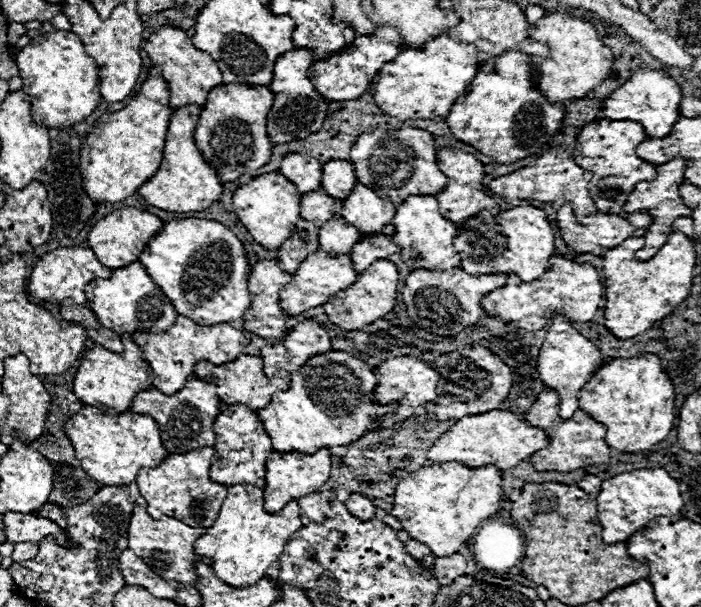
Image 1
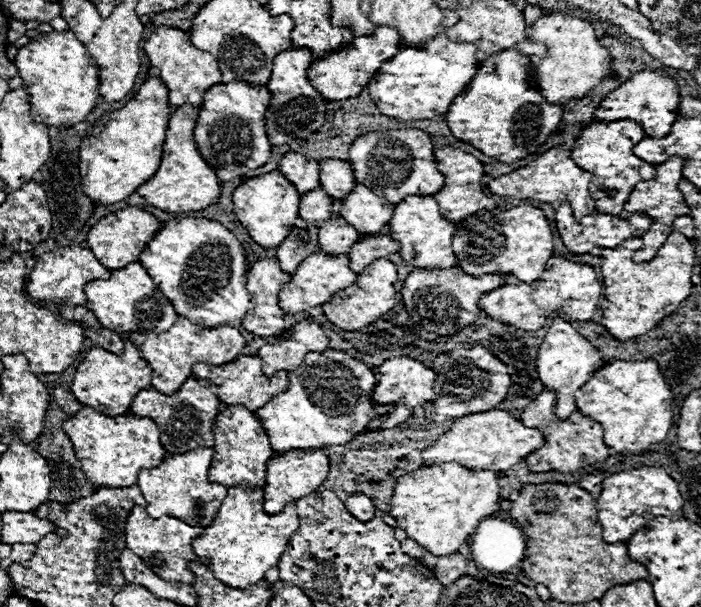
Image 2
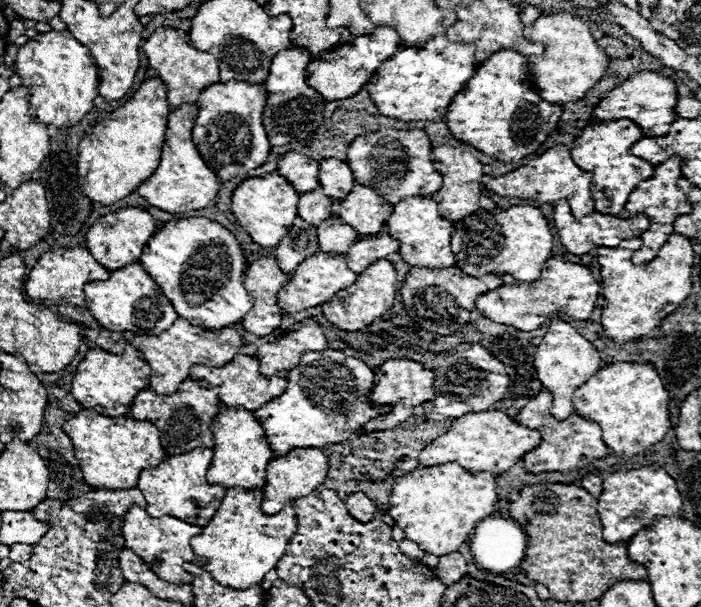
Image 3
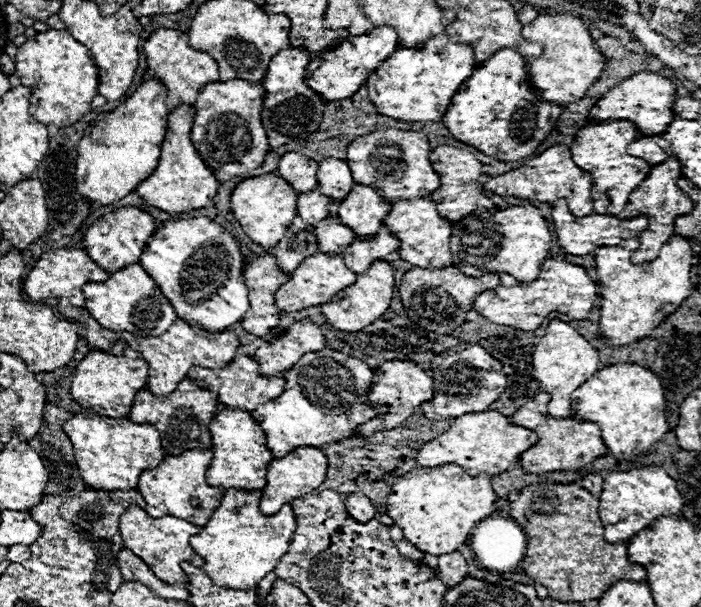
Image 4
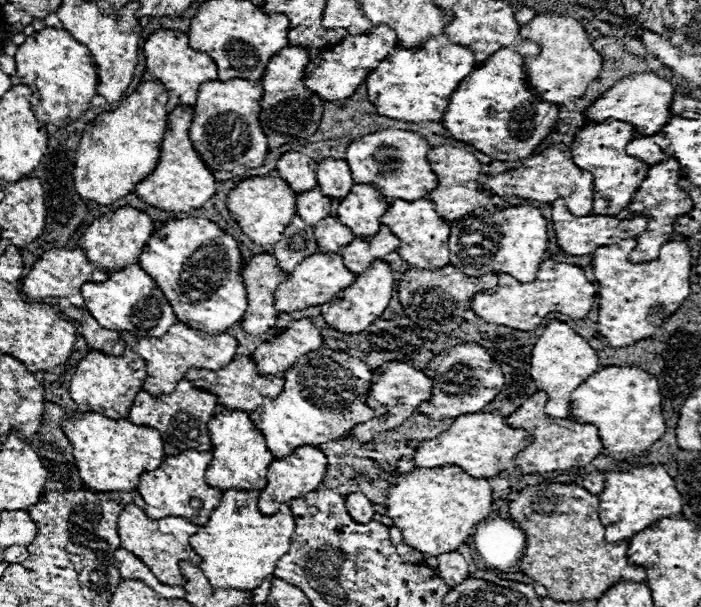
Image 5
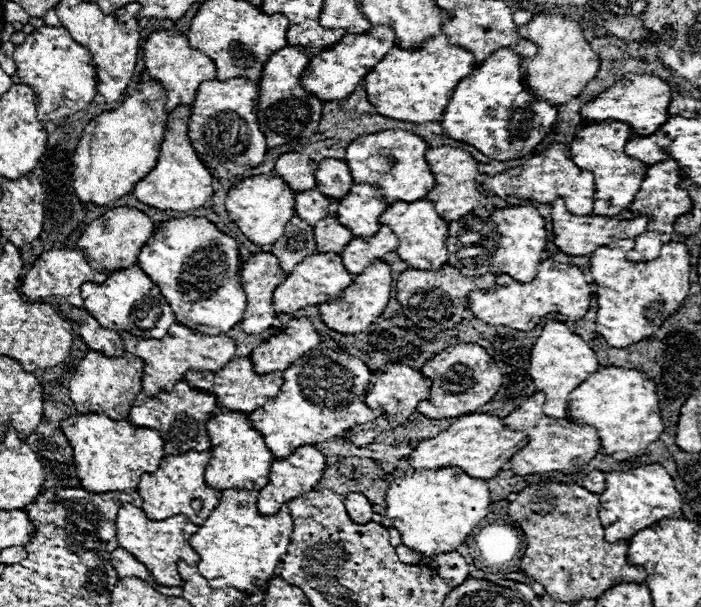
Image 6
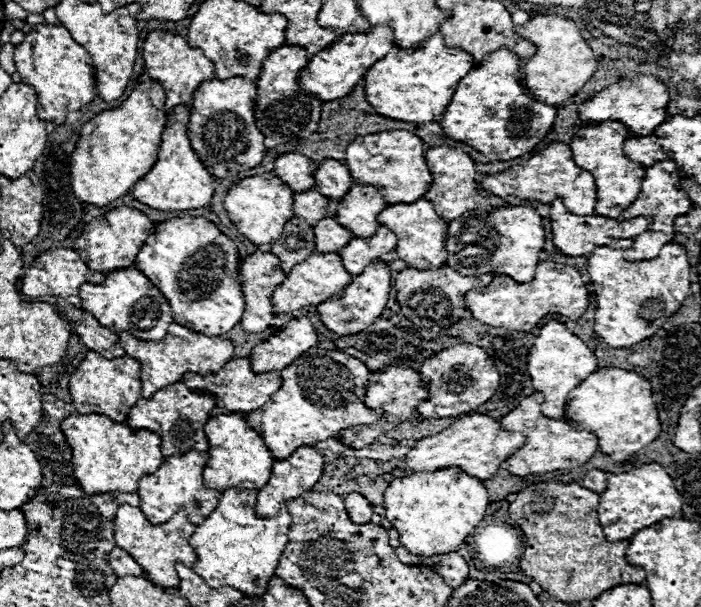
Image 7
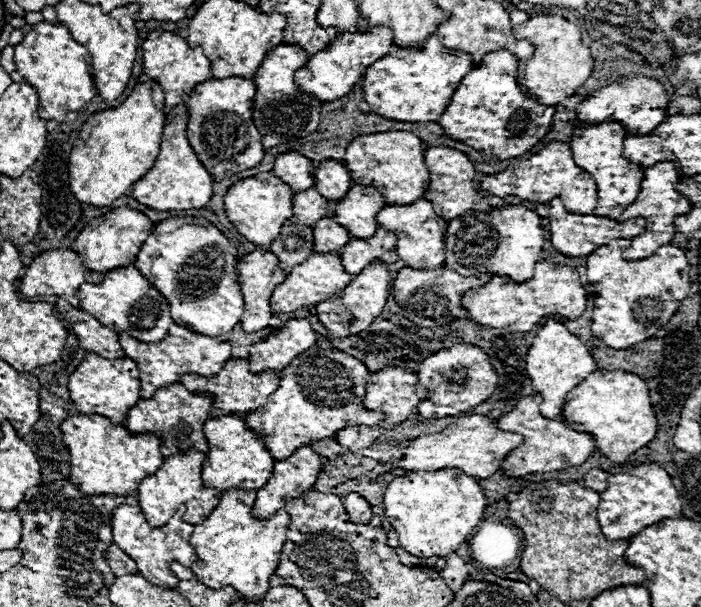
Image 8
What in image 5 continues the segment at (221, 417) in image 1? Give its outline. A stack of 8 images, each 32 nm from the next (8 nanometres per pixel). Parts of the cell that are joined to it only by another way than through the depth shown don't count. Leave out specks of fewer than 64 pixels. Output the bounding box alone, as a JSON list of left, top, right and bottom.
[206,410,274,490]

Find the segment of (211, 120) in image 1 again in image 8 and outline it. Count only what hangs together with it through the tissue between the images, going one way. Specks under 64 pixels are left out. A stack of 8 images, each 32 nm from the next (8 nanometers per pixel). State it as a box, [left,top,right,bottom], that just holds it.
[188,78,264,178]

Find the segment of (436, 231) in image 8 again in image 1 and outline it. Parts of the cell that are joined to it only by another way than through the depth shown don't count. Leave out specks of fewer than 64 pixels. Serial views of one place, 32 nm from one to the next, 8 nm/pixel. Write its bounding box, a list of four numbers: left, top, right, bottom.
[392,196,460,270]

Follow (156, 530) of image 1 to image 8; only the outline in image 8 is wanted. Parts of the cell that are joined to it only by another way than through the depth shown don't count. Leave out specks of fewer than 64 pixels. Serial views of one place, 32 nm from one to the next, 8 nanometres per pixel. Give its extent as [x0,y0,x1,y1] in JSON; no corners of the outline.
[112,504,196,588]

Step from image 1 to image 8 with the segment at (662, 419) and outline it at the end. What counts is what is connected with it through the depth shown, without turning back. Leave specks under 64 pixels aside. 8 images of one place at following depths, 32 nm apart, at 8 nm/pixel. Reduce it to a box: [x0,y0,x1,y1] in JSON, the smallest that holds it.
[562,372,658,464]

